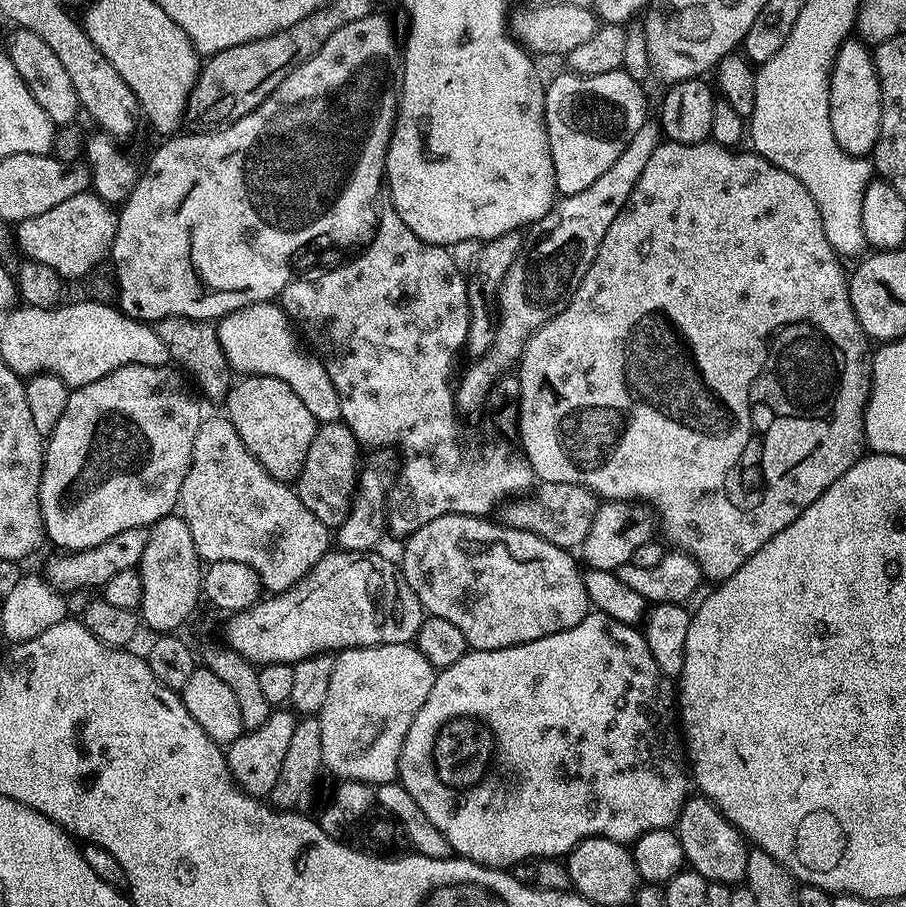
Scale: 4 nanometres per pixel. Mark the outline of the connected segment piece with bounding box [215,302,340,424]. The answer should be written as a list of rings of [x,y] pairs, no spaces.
[[[279,303],[251,304],[239,308],[229,316],[221,316],[215,327],[221,348],[233,373],[278,378],[286,382],[290,390],[294,390],[294,394],[302,398],[302,402],[306,402],[306,410],[310,410],[317,422],[334,424],[340,420],[338,390],[334,390],[334,382],[330,382],[326,366],[320,361],[319,356],[309,351],[302,343],[297,329]]]

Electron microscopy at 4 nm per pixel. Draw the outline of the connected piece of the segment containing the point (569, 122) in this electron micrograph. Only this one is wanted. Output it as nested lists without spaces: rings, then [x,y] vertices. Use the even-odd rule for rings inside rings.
[[[623,70],[593,76],[563,75],[547,81],[544,90],[544,125],[550,142],[550,158],[554,158],[556,191],[560,196],[569,196],[594,186],[594,182],[598,182],[598,178],[602,178],[602,174],[614,166],[622,150],[626,150],[630,138],[634,138],[638,126],[642,126],[646,112],[641,81],[630,78],[630,74]]]

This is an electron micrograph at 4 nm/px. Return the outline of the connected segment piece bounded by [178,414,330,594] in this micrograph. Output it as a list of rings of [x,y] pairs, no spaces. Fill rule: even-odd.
[[[224,414],[200,421],[178,512],[190,526],[201,561],[246,562],[272,594],[295,586],[330,548],[330,529],[302,506],[295,487],[274,479],[256,461]]]

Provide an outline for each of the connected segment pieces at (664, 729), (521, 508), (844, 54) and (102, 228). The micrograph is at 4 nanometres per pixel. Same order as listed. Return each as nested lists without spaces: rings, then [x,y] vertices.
[[[592,610],[589,611],[586,618],[582,618],[582,622],[578,622],[578,626],[574,626],[570,630],[562,630],[558,634],[550,634],[546,638],[538,638],[534,642],[526,642],[518,646],[499,648],[489,652],[469,650],[464,653],[462,658],[458,658],[458,662],[454,662],[454,666],[439,669],[436,673],[434,686],[430,686],[430,694],[426,694],[426,702],[422,702],[422,710],[418,710],[418,714],[414,714],[414,722],[410,722],[410,730],[406,734],[400,755],[398,782],[403,788],[410,790],[410,798],[414,798],[414,802],[418,802],[418,806],[422,806],[426,818],[430,818],[430,822],[434,822],[434,826],[438,826],[438,830],[442,830],[442,834],[446,834],[446,842],[450,842],[453,853],[465,860],[473,860],[475,864],[481,864],[484,868],[512,870],[517,864],[523,864],[525,860],[564,858],[586,838],[594,838],[595,836],[610,838],[618,841],[619,844],[631,845],[642,834],[646,834],[650,830],[672,828],[680,816],[680,811],[684,808],[684,803],[690,798],[690,791],[688,792],[690,772],[686,767],[686,756],[682,751],[682,732],[678,727],[678,692],[673,681],[664,676],[662,670],[658,670],[658,662],[654,662],[654,654],[650,654],[650,646],[646,646],[646,638],[639,627],[614,622],[614,618]]]
[[[558,482],[557,484],[541,483],[539,487],[527,494],[505,499],[498,508],[498,513],[500,512],[500,516],[498,515],[499,523],[506,528],[538,534],[542,538],[554,542],[554,546],[559,548],[579,549],[586,538],[588,529],[584,526],[572,528],[576,524],[576,520],[572,516],[584,515],[582,520],[585,525],[594,522],[594,514],[598,507],[597,501],[593,499],[594,493],[589,488],[572,486],[566,482]]]
[[[849,38],[836,55],[830,78],[830,130],[834,130],[834,142],[846,154],[867,157],[880,137],[881,118],[880,83],[873,53],[863,40]]]
[[[89,190],[66,199],[40,217],[20,222],[15,229],[16,243],[27,259],[45,263],[63,278],[84,278],[111,253],[117,219],[117,209]]]

